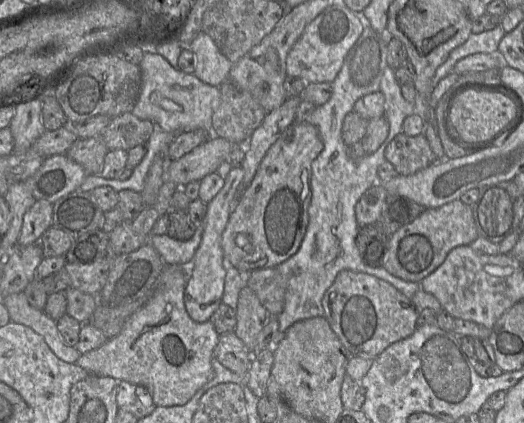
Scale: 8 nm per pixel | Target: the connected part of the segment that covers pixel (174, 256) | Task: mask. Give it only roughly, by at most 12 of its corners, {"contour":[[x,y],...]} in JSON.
{"contour":[[203,221],[193,237],[178,241],[150,234],[148,242],[165,265],[190,264],[201,243]]}

